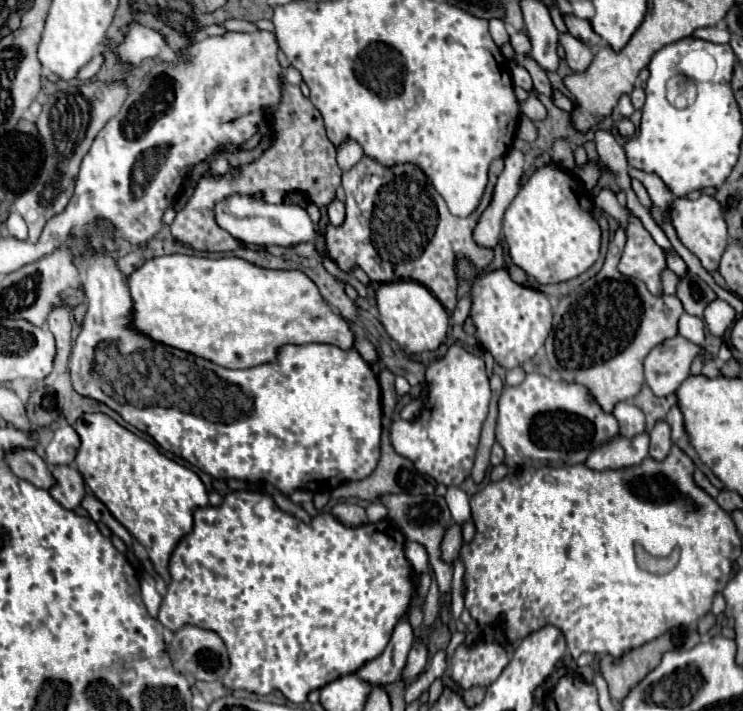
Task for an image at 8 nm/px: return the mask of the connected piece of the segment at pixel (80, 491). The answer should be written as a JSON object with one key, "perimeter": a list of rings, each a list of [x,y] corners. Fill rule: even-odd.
{"perimeter":[[[62,464],[62,466],[54,466],[52,474],[56,478],[56,486],[50,488],[52,498],[62,508],[68,508],[68,510],[74,510],[76,506],[80,506],[80,502],[82,502],[82,498],[86,494],[84,480],[82,480],[80,472],[74,466]]]}

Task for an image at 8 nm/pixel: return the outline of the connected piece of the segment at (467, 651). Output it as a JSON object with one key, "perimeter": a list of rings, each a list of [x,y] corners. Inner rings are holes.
{"perimeter":[[[478,642],[474,646],[460,644],[450,662],[454,682],[466,690],[476,684],[490,686],[506,668],[508,654],[496,642]]]}

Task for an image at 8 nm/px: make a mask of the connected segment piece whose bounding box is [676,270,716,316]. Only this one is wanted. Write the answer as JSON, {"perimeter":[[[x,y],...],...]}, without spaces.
{"perimeter":[[[690,270],[686,272],[686,276],[680,278],[676,286],[676,296],[684,304],[684,310],[694,316],[702,316],[708,302],[716,298],[716,294],[708,288],[708,284],[698,280],[698,276],[694,276]]]}

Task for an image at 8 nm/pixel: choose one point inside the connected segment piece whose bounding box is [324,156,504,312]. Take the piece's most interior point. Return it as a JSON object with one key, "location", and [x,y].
{"location":[382,203]}

